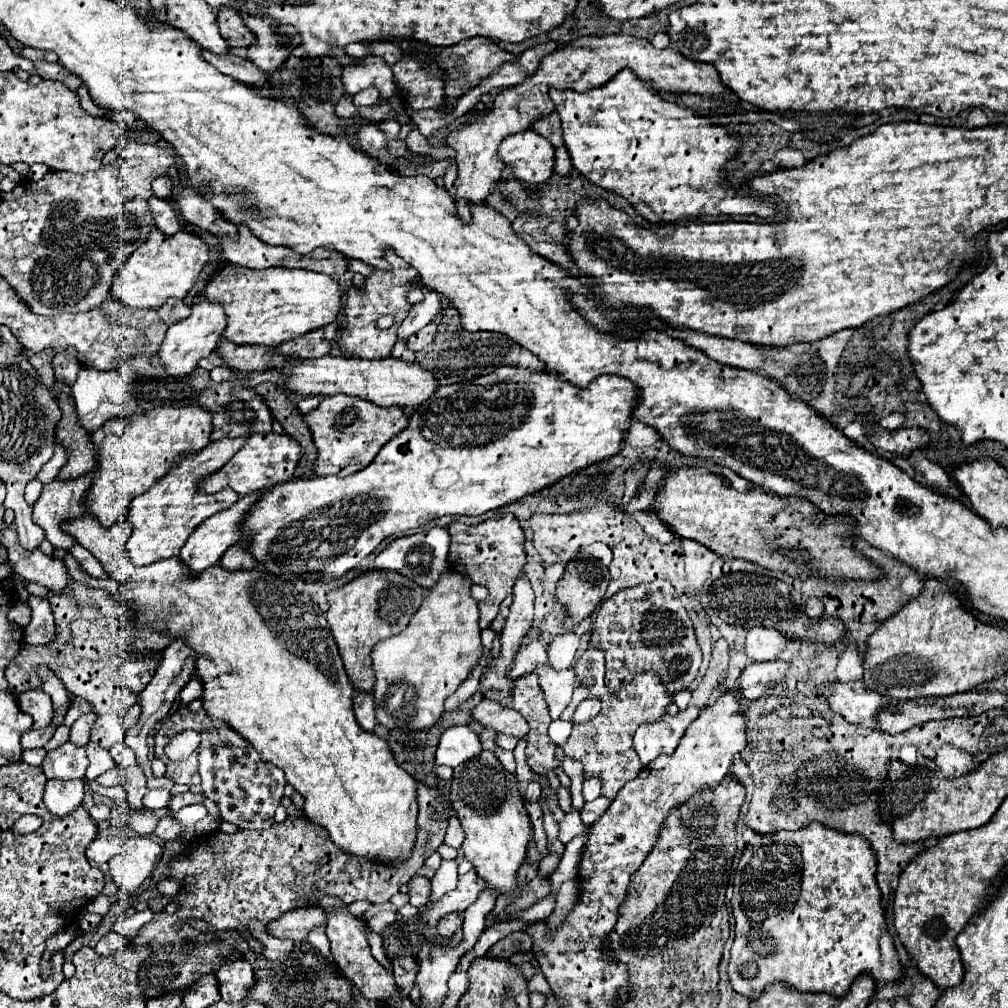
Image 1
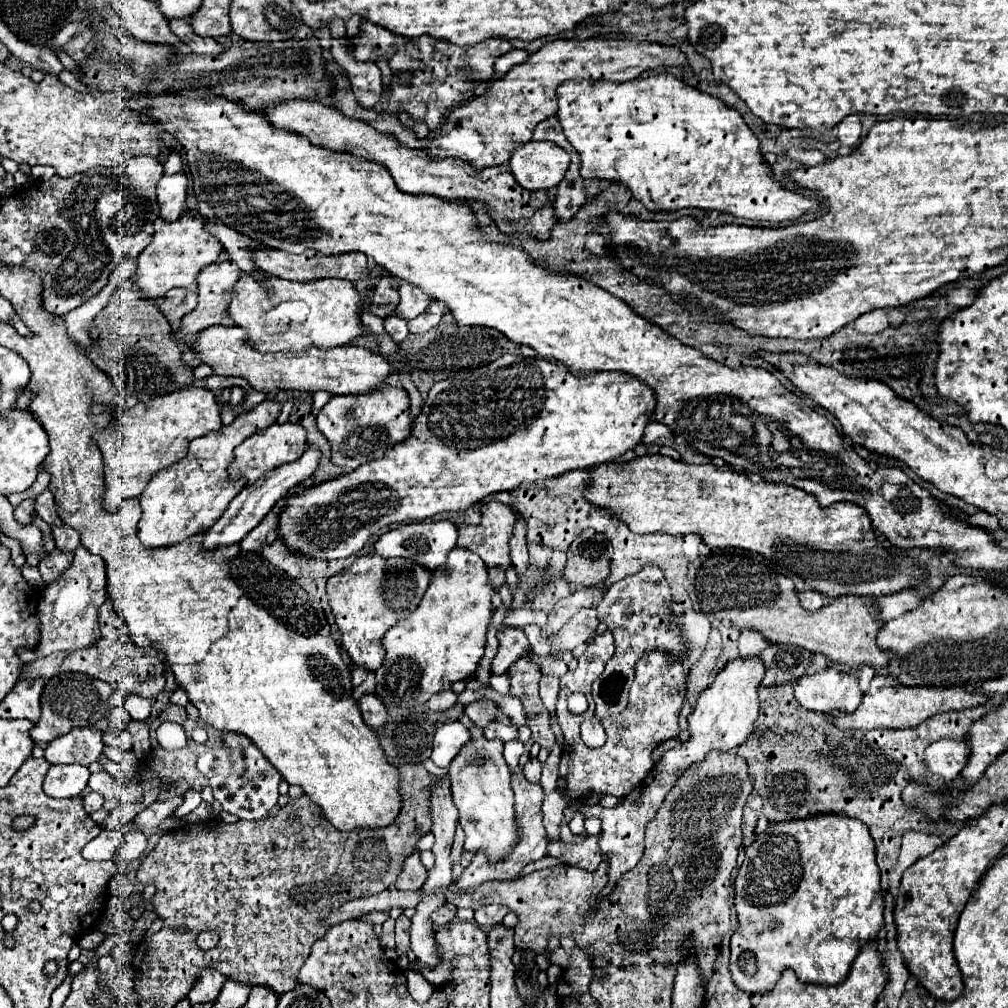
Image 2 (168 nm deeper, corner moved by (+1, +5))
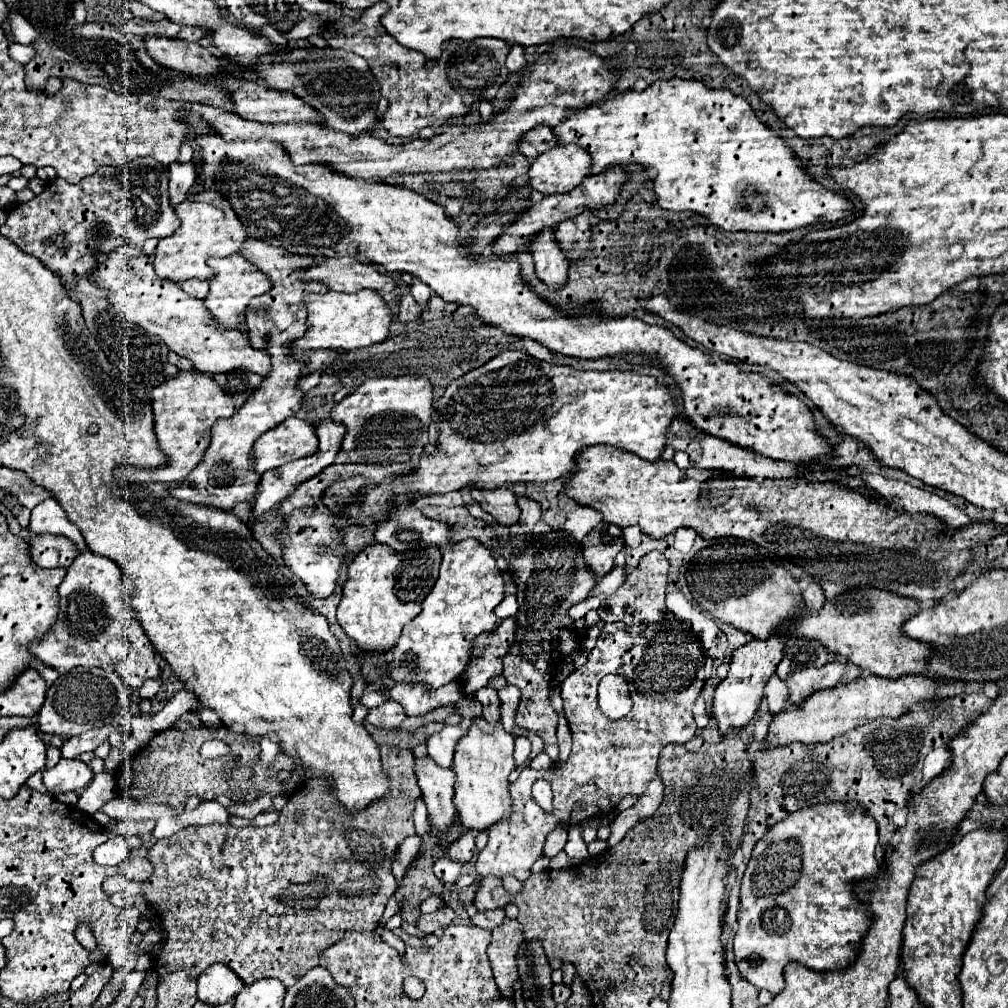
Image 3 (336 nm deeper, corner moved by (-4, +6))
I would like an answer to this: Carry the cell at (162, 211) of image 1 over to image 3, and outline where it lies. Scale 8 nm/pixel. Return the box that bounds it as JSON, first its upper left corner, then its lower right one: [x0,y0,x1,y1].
[168,162,196,206]

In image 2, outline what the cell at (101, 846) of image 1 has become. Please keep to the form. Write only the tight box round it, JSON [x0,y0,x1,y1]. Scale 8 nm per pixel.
[83,829,123,861]

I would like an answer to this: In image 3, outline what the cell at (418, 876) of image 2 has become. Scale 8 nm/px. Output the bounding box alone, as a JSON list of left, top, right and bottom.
[392,836,422,880]

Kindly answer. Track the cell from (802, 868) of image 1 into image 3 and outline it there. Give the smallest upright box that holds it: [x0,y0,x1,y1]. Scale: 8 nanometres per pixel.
[734,802,880,996]

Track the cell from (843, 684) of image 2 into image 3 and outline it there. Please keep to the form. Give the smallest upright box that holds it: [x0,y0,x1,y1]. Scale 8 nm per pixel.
[786,662,844,704]

